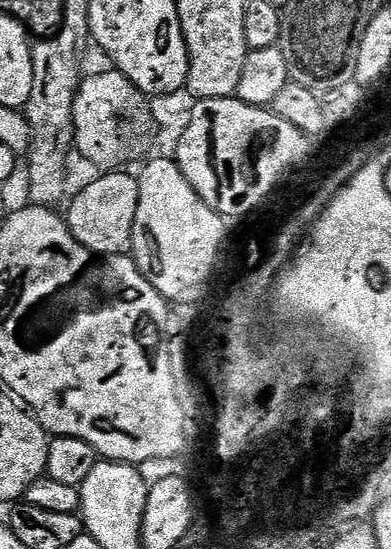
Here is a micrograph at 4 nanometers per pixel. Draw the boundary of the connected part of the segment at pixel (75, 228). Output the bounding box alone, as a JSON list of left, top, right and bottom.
[64,170,140,256]

